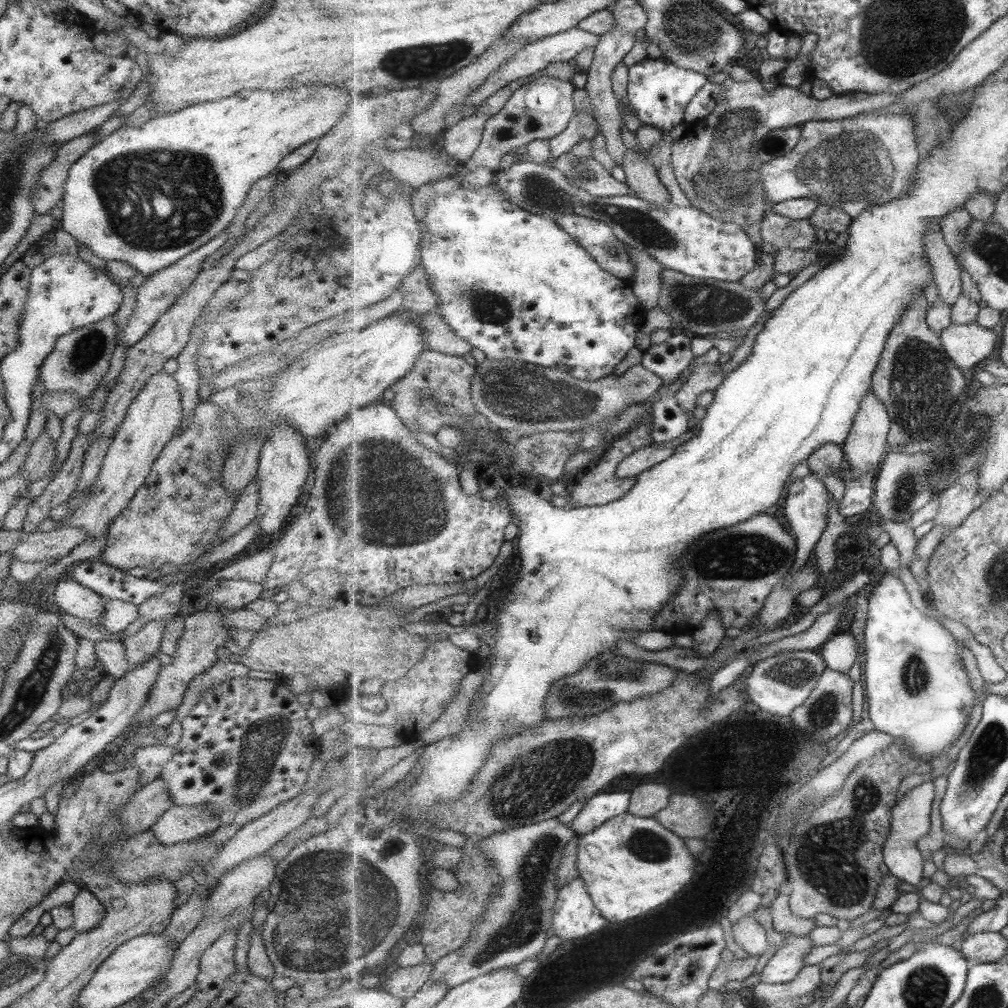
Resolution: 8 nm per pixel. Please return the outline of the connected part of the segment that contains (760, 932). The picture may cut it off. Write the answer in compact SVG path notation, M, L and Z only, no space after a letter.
M746 916L740 922L733 922L732 932L736 942L742 944L742 949L751 957L764 956L770 948L768 932L755 916Z

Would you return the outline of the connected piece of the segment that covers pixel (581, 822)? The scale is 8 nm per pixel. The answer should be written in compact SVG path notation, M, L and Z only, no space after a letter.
M633 791L597 794L585 804L582 812L568 826L577 835L590 834L614 818L631 813L632 801Z

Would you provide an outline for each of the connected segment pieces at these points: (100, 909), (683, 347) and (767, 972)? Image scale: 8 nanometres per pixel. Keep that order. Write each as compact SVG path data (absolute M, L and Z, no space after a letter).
M85 888L80 890L71 908L74 912L73 928L76 932L90 932L106 916L104 904Z
M681 331L665 344L652 344L644 354L643 366L658 374L666 387L672 387L682 377L682 372L691 369L697 359L692 350L692 338Z
M791 932L785 934L783 946L776 951L763 973L762 981L766 984L788 984L792 982L802 968L806 967L806 955L815 944L809 936L800 936Z

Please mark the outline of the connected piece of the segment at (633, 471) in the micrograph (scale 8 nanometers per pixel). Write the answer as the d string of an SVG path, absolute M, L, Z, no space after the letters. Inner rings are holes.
M654 444L641 448L619 466L619 475L624 479L632 476L640 477L640 474L651 470L654 465L672 458L676 454L676 450L678 450L678 447L656 447Z

